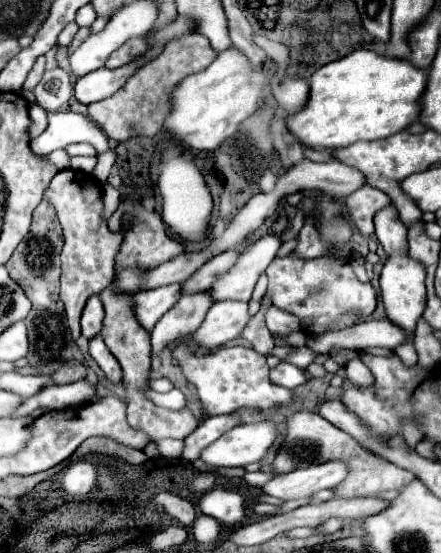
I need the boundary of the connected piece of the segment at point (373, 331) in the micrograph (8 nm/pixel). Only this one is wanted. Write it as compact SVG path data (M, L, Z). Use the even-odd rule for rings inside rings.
M367 319L351 329L341 329L339 333L325 333L323 337L309 337L307 347L311 347L319 355L327 355L333 347L347 347L353 351L361 351L367 347L385 347L395 349L407 343L409 333L395 325L389 319Z

